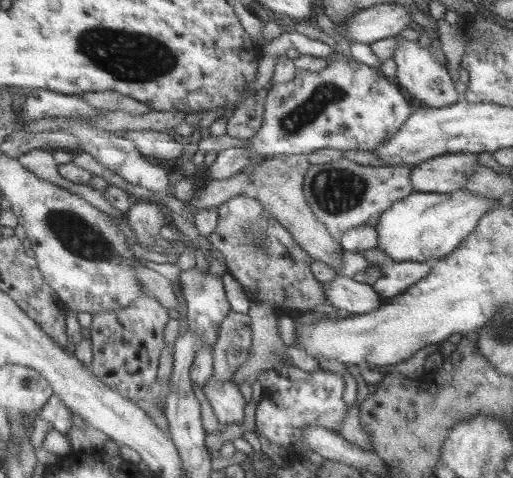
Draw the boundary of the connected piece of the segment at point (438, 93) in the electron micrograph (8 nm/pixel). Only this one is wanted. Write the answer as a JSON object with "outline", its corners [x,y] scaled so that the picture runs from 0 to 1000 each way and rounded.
{"outline":[[[780,73],[774,77],[776,90],[764,117],[774,136],[772,159],[778,182],[805,213],[817,213],[819,222],[858,226],[887,218],[901,207],[899,182],[887,178],[873,142],[858,134],[834,100],[821,96],[817,86],[793,84]]]}

